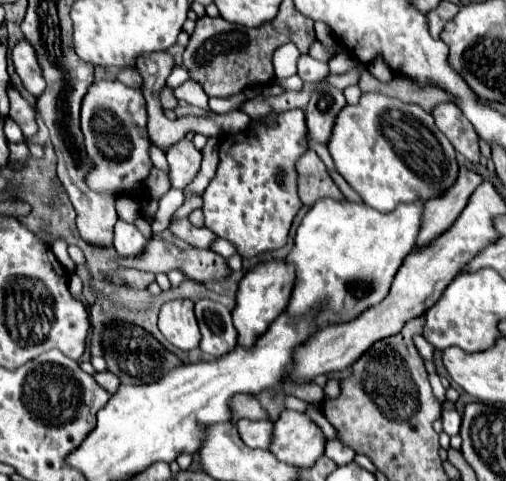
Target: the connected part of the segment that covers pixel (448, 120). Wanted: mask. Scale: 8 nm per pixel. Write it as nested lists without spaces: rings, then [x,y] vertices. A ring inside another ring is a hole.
[[[442,103],[434,109],[434,119],[438,129],[454,143],[454,149],[460,151],[466,159],[478,163],[480,147],[478,147],[478,133],[474,131],[472,123],[466,123],[466,117],[458,107],[452,103]]]

